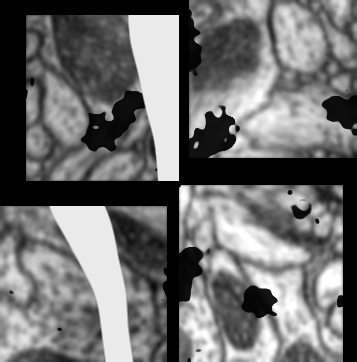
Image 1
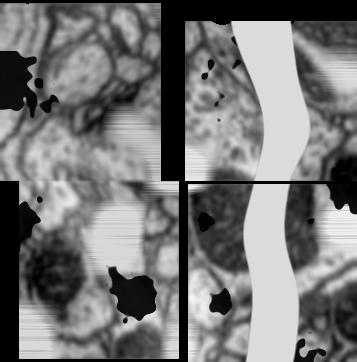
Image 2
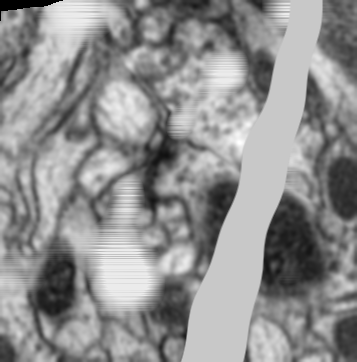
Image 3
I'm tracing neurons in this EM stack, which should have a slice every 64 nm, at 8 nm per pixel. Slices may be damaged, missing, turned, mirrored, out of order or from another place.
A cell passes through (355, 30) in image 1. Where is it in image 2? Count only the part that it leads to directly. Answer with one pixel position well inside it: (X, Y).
(153, 45)

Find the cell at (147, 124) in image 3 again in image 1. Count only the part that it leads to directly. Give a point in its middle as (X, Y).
(301, 43)

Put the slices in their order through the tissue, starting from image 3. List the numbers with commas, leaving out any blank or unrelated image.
3, 2, 1

